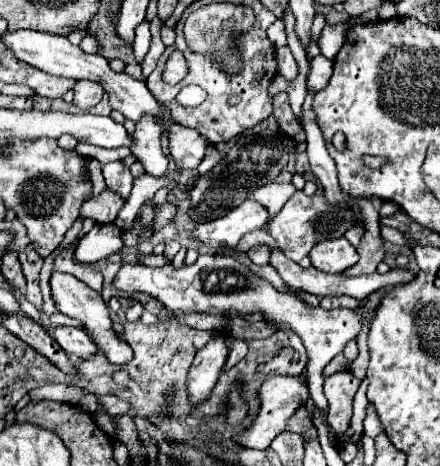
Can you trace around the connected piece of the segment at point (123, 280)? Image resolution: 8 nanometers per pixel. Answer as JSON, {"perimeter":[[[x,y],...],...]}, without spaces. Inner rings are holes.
{"perimeter":[[[199,256],[195,264],[191,266],[181,266],[181,268],[173,268],[171,264],[165,264],[161,268],[149,268],[149,266],[141,266],[141,264],[125,264],[119,268],[113,286],[117,286],[121,292],[145,292],[153,298],[157,298],[167,310],[173,312],[199,312],[199,314],[227,314],[227,312],[239,312],[243,316],[247,314],[263,314],[263,320],[273,324],[277,330],[293,330],[305,350],[307,350],[307,378],[313,378],[313,394],[311,400],[315,404],[319,404],[319,408],[327,410],[327,402],[325,396],[321,394],[321,382],[325,380],[321,376],[323,368],[329,364],[329,360],[343,352],[345,344],[349,340],[353,340],[357,336],[357,332],[361,330],[361,318],[367,314],[367,320],[371,320],[373,310],[377,308],[377,302],[381,300],[381,294],[385,294],[385,290],[379,290],[377,294],[371,294],[363,306],[359,308],[359,312],[351,312],[345,308],[337,308],[337,310],[323,310],[321,306],[311,308],[305,300],[301,300],[295,292],[279,292],[271,286],[271,282],[263,280],[261,276],[253,274],[245,264],[241,264],[239,260],[231,258],[231,256]],[[239,276],[247,276],[247,284],[239,286],[237,280]]]}

